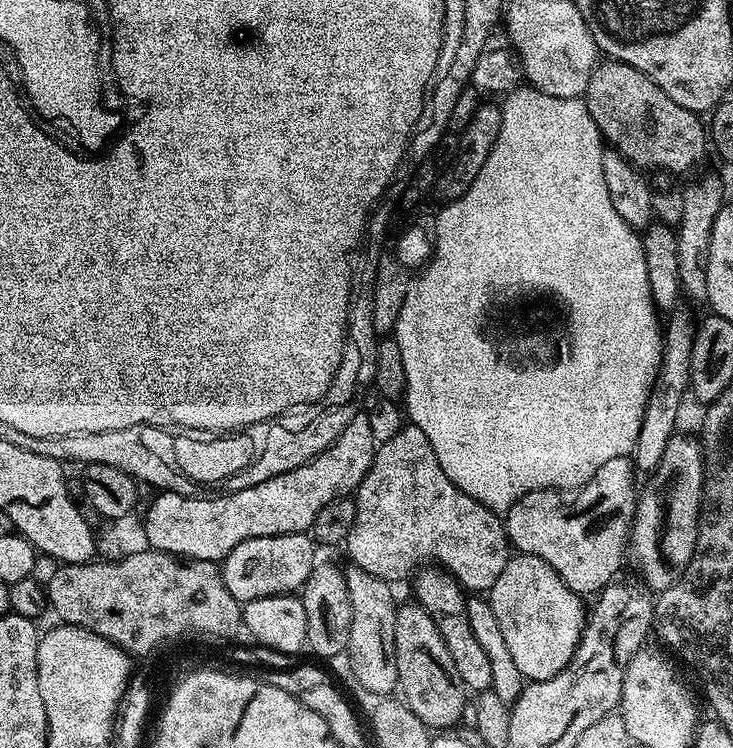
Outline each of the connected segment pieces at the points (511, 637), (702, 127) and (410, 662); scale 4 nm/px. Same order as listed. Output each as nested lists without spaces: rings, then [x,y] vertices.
[[[523,554],[513,555],[502,570],[502,574],[498,574],[498,582],[494,582],[486,599],[494,610],[494,618],[498,618],[498,626],[502,629],[502,639],[505,640],[514,658],[514,666],[518,666],[525,681],[554,678],[554,674],[561,672],[570,662],[580,636],[584,633],[586,604],[577,592],[570,590],[570,586],[562,582],[560,575],[550,565],[542,562],[542,558]]]
[[[604,58],[590,74],[586,103],[607,147],[630,161],[635,168],[662,168],[668,174],[688,172],[704,156],[706,124],[686,106],[678,106],[644,72],[620,60]]]
[[[401,603],[397,607],[396,617],[394,618],[394,654],[398,666],[398,678],[396,679],[398,692],[407,708],[414,710],[414,714],[418,714],[420,721],[429,730],[448,730],[451,729],[448,728],[451,724],[457,723],[456,725],[459,725],[461,723],[466,711],[466,705],[464,705],[466,689],[460,677],[456,674],[454,658],[450,654],[434,618],[420,603],[411,603]]]

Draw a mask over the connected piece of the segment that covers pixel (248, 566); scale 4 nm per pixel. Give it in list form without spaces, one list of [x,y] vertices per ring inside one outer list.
[[[303,532],[250,538],[234,546],[222,561],[226,590],[241,602],[295,593],[304,587],[306,578],[310,578],[310,570],[318,563],[316,551],[318,548],[311,535]]]

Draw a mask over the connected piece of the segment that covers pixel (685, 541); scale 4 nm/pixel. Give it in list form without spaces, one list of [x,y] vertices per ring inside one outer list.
[[[674,434],[670,442],[666,442],[666,451],[662,453],[662,462],[647,477],[648,485],[641,487],[636,502],[636,515],[630,529],[630,544],[640,552],[652,556],[644,564],[644,580],[653,593],[659,594],[672,587],[678,570],[688,567],[696,549],[698,534],[698,518],[700,517],[700,499],[704,493],[704,449],[700,447],[695,435],[680,436]]]

